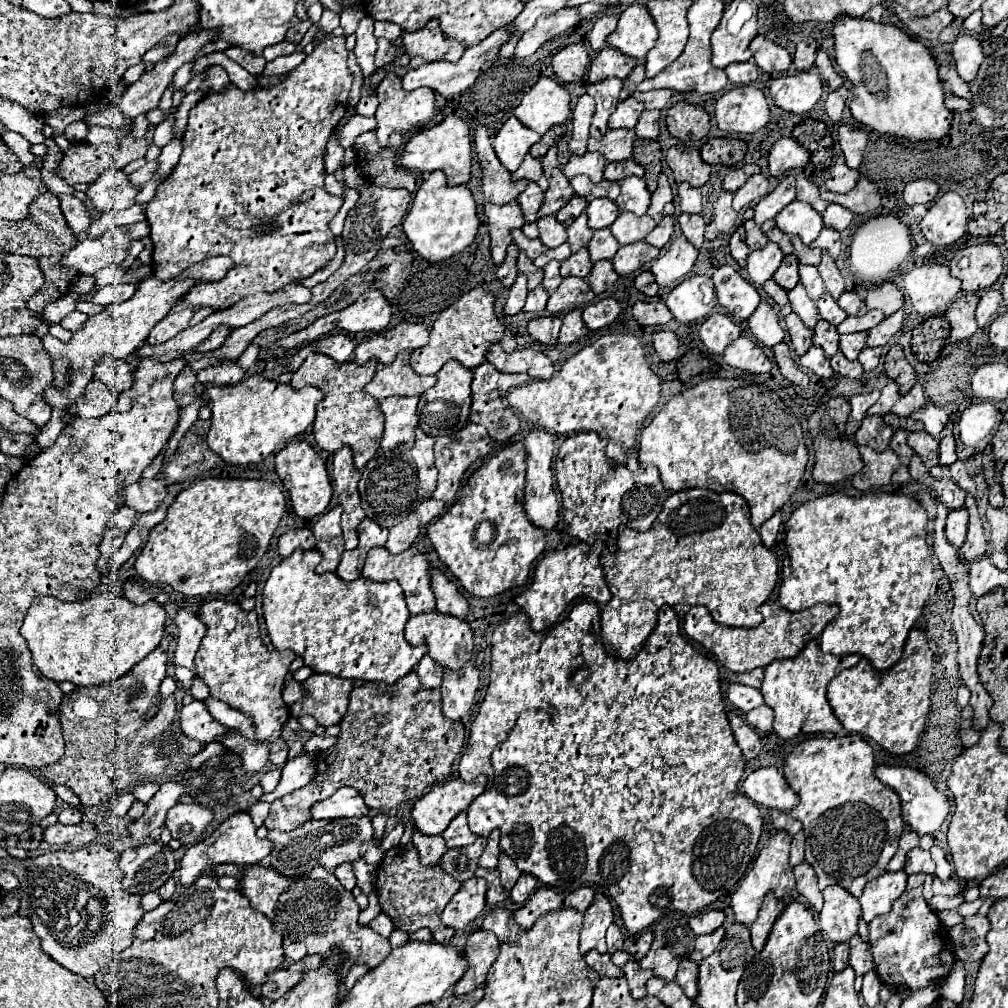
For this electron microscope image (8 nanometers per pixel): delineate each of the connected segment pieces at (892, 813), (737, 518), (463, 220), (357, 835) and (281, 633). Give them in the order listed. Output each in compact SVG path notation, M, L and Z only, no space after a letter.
M847 734L841 738L807 738L787 756L785 780L799 796L799 804L789 814L803 822L803 832L807 838L805 862L817 872L819 890L825 890L831 884L841 884L859 898L869 880L887 872L887 862L897 852L899 836L905 826L897 792L875 778L873 748L859 734Z
M685 488L673 492L649 532L637 532L619 526L617 552L603 554L601 566L613 598L601 610L601 638L609 654L633 658L643 648L649 634L657 624L657 610L663 604L701 604L717 624L754 628L763 622L759 606L771 596L779 572L775 554L763 546L757 530L749 522L749 506L735 492L713 492L707 488Z
M435 170L415 192L411 210L403 222L403 232L419 256L423 256L427 262L441 262L463 252L475 240L477 226L477 206L471 192L465 186L447 186L443 172Z
M367 816L361 818L337 818L337 820L309 820L303 826L281 832L271 830L267 838L273 842L273 852L269 856L269 864L277 868L283 876L299 876L311 870L315 864L321 864L325 870L335 870L343 862L363 860L367 864L379 864L385 856L377 840L373 838L373 826Z
M295 550L289 558L285 558L279 566L271 570L263 588L263 616L271 644L275 646L275 650L291 648L297 656L305 660L305 666L309 666L313 672L327 672L351 680L393 684L428 653L424 644L409 646L403 638L403 628L411 614L405 606L399 582L373 582L363 576L353 582L343 582L335 572L313 572L319 560L319 550Z

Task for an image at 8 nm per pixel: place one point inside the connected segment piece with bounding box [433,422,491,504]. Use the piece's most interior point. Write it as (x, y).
(453, 454)

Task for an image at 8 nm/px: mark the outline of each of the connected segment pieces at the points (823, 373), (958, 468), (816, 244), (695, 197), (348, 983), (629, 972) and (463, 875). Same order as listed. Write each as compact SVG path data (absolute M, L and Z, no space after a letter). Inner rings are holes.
M811 346L801 358L799 358L801 366L811 370L813 374L817 374L819 378L829 378L833 374L831 366L829 366L829 360L825 358L823 350L819 346Z
M957 460L955 464L949 464L949 466L941 466L941 464L937 464L937 466L931 468L931 476L935 476L935 478L947 476L947 478L955 480L963 490L969 490L969 492L975 494L975 482L973 482L971 476L967 474L967 470L965 470L965 462L963 462L963 460Z
M825 226L821 230L821 234L811 242L811 246L813 248L821 248L821 250L829 250L835 242L839 242L839 232L833 230L833 228L829 228L829 226Z
M681 182L677 186L677 194L681 200L681 212L687 214L699 214L701 212L701 192L693 186L689 186L687 182Z
M351 966L349 974L347 974L347 978L345 978L345 990L349 992L349 990L353 988L353 984L355 984L361 976L365 976L367 972L369 972L369 968L367 968L367 966Z
M617 950L617 952L613 952L611 954L611 960L623 970L623 974L625 974L625 978L627 978L627 982L629 982L629 990L631 990L631 996L633 998L643 998L647 992L645 992L645 982L653 976L653 972L651 970L643 970L641 966L639 966L639 962L631 956L631 954L627 954L627 952L621 952L621 950Z
M477 838L475 844L469 844L469 846L461 846L461 848L451 848L447 850L441 860L439 860L439 866L445 874L453 876L455 880L459 882L465 882L467 878L471 878L475 874L475 868L477 868L477 860L483 852L483 844L487 840L485 838Z

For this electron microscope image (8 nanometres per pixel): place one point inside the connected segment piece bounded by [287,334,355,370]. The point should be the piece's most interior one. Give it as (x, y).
(340, 347)

